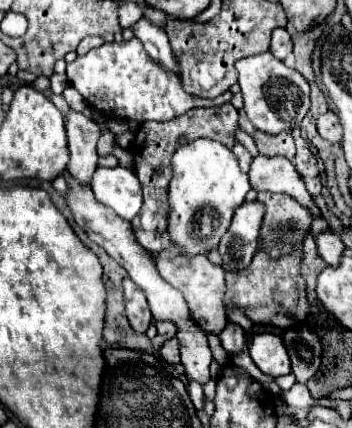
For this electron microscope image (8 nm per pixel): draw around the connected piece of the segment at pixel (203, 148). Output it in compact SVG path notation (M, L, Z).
M199 138L195 142L181 146L173 154L171 166L173 166L173 178L171 178L171 184L167 190L167 196L169 196L167 230L169 230L171 242L183 250L183 256L191 258L197 254L207 254L219 246L219 240L223 238L223 234L227 232L227 228L231 224L235 208L241 206L241 202L245 200L245 194L251 190L249 176L239 170L237 156L229 148L225 148L221 142L209 140L209 138Z

